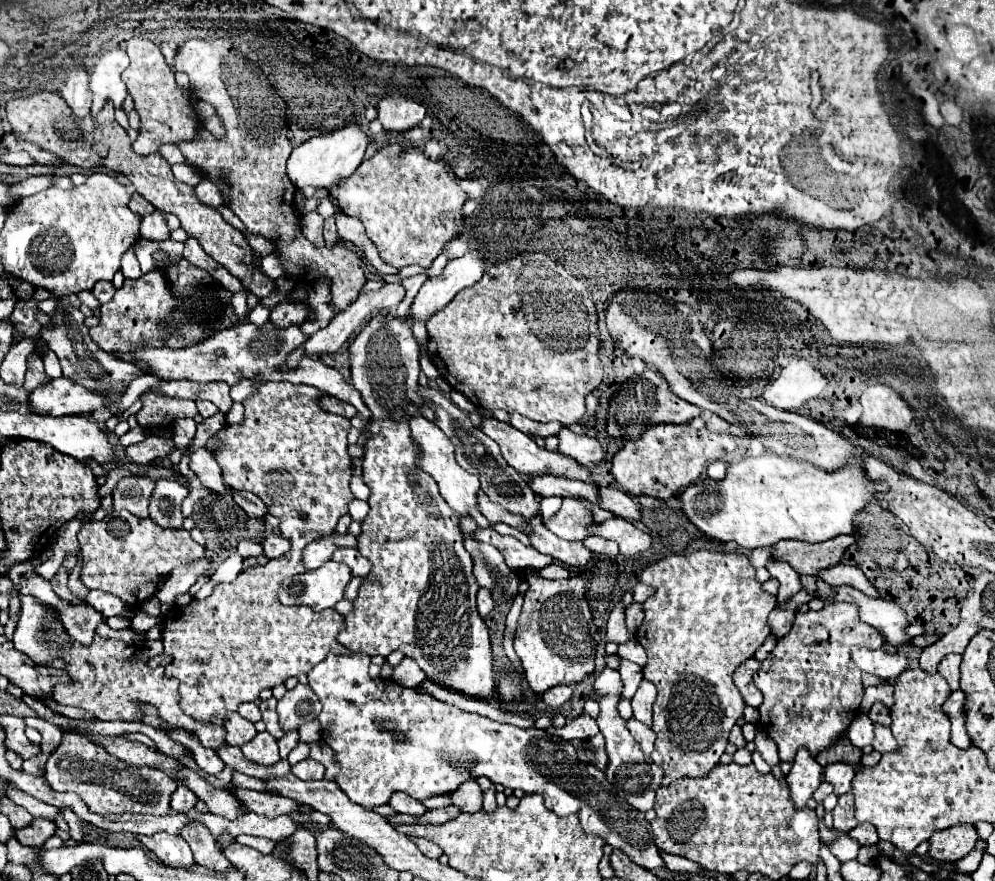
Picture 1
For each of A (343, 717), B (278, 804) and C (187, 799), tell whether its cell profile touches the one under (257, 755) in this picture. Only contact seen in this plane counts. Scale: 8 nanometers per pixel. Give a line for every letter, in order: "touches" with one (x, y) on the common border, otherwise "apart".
A: apart
B: apart
C: apart

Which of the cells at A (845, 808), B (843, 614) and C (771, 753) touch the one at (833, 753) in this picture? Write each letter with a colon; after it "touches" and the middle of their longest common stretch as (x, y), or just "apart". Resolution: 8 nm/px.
A: apart
B: touches (831, 745)
C: apart

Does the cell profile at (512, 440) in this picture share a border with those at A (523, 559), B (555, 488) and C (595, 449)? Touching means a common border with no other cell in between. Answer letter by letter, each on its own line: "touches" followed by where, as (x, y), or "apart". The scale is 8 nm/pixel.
A: apart
B: touches (571, 479)
C: touches (573, 458)

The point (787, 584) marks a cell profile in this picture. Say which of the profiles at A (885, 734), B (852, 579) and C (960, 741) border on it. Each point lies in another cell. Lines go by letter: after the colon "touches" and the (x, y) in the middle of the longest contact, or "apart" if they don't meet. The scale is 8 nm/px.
A: apart
B: apart
C: apart

